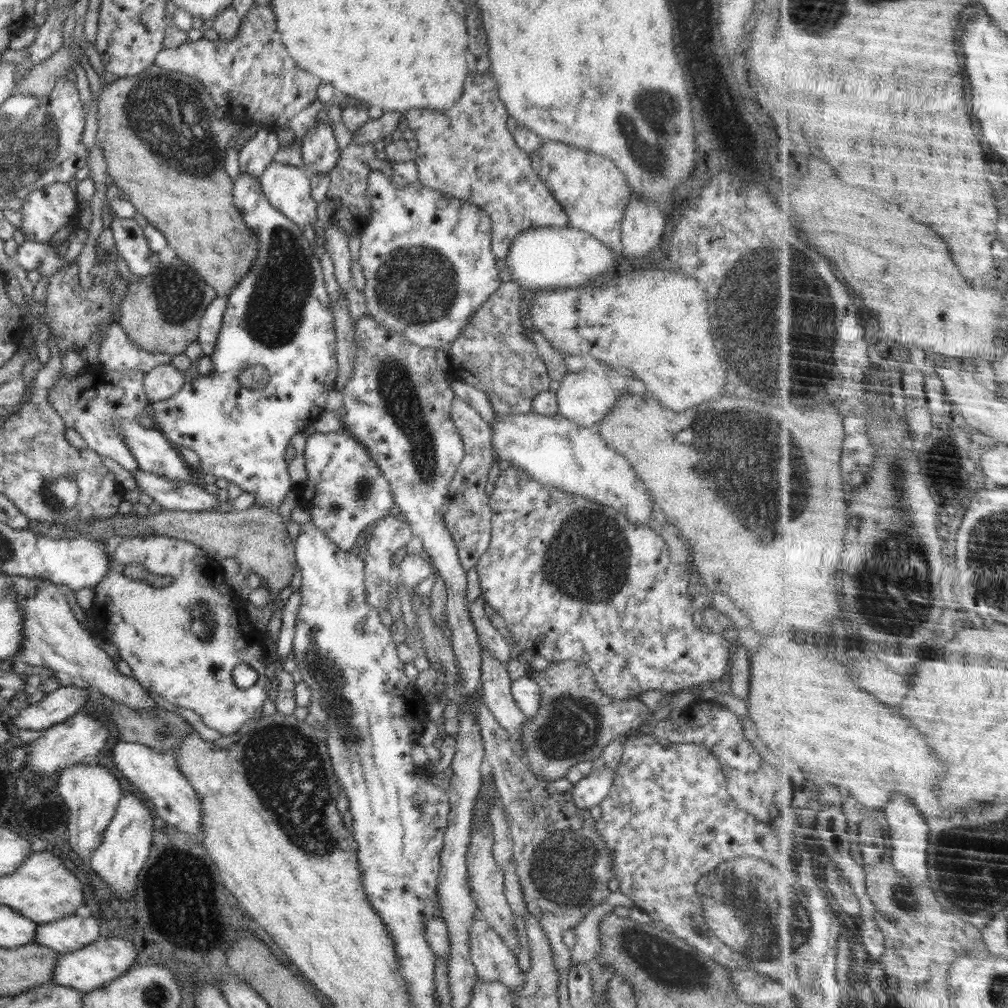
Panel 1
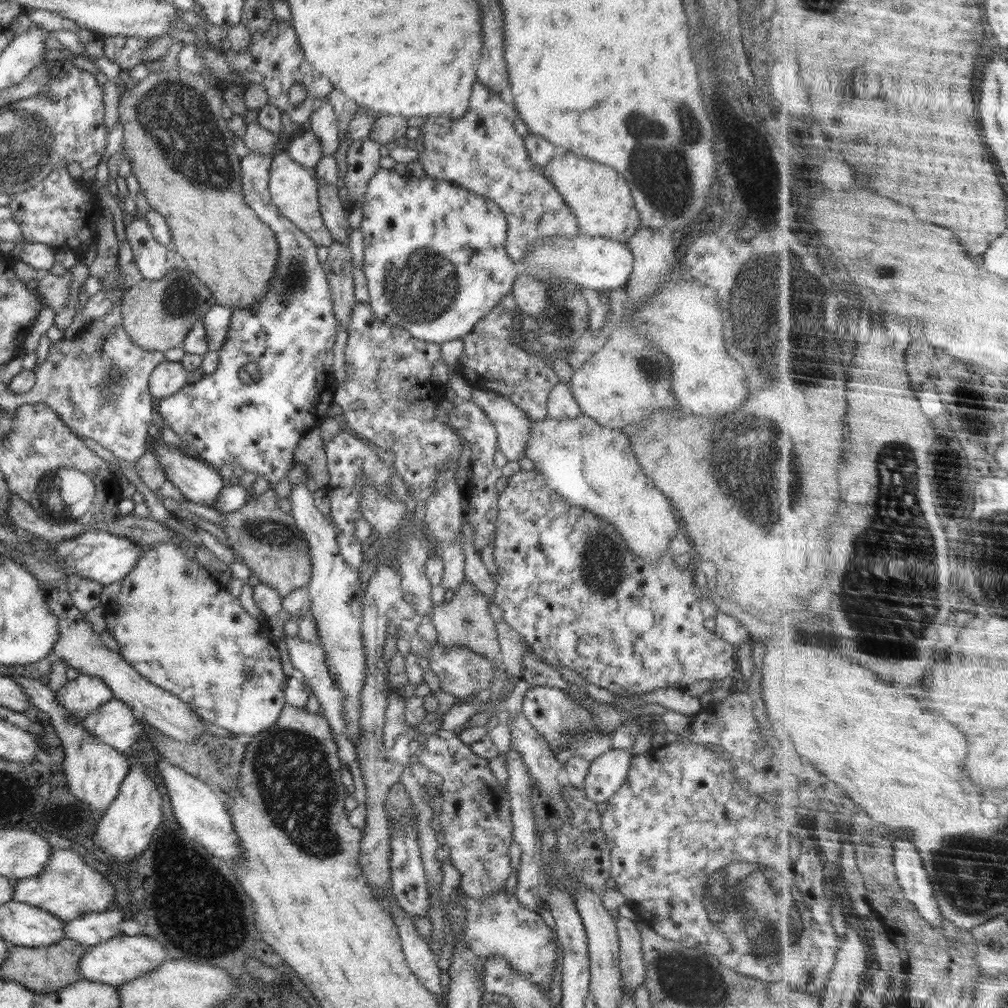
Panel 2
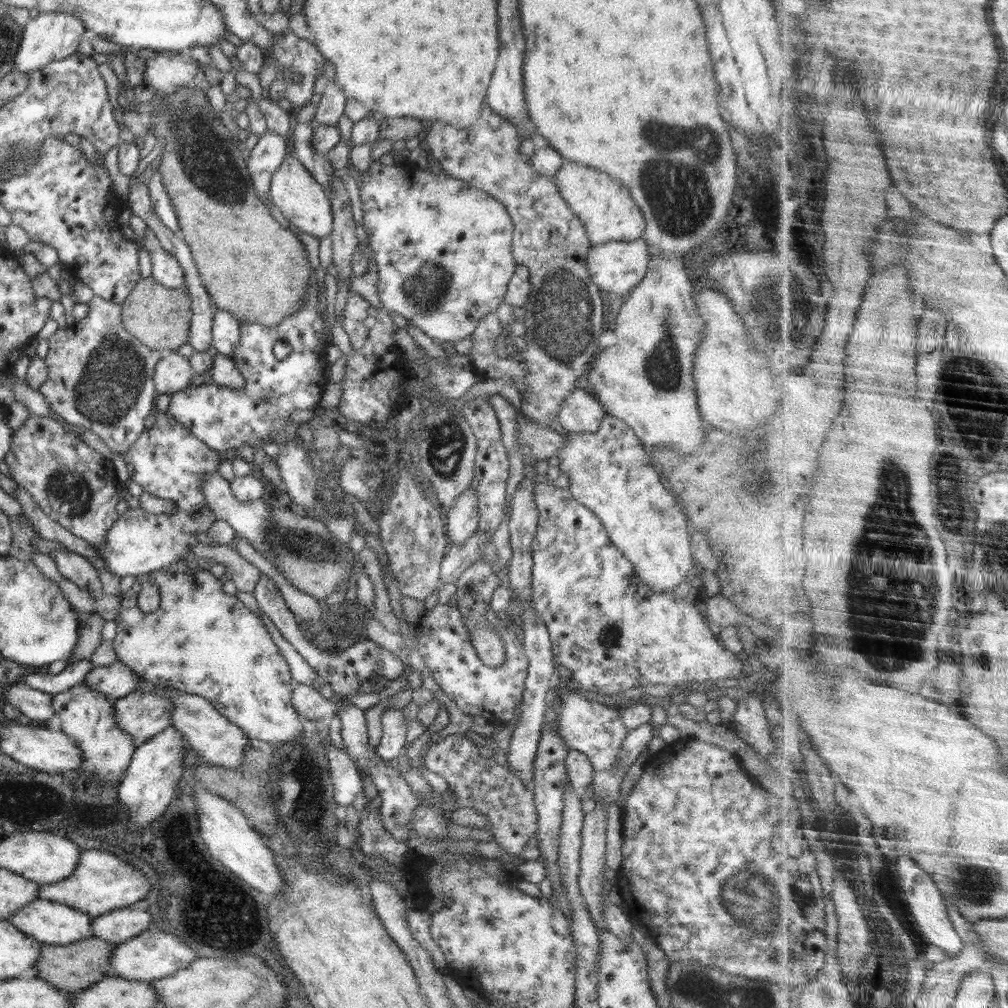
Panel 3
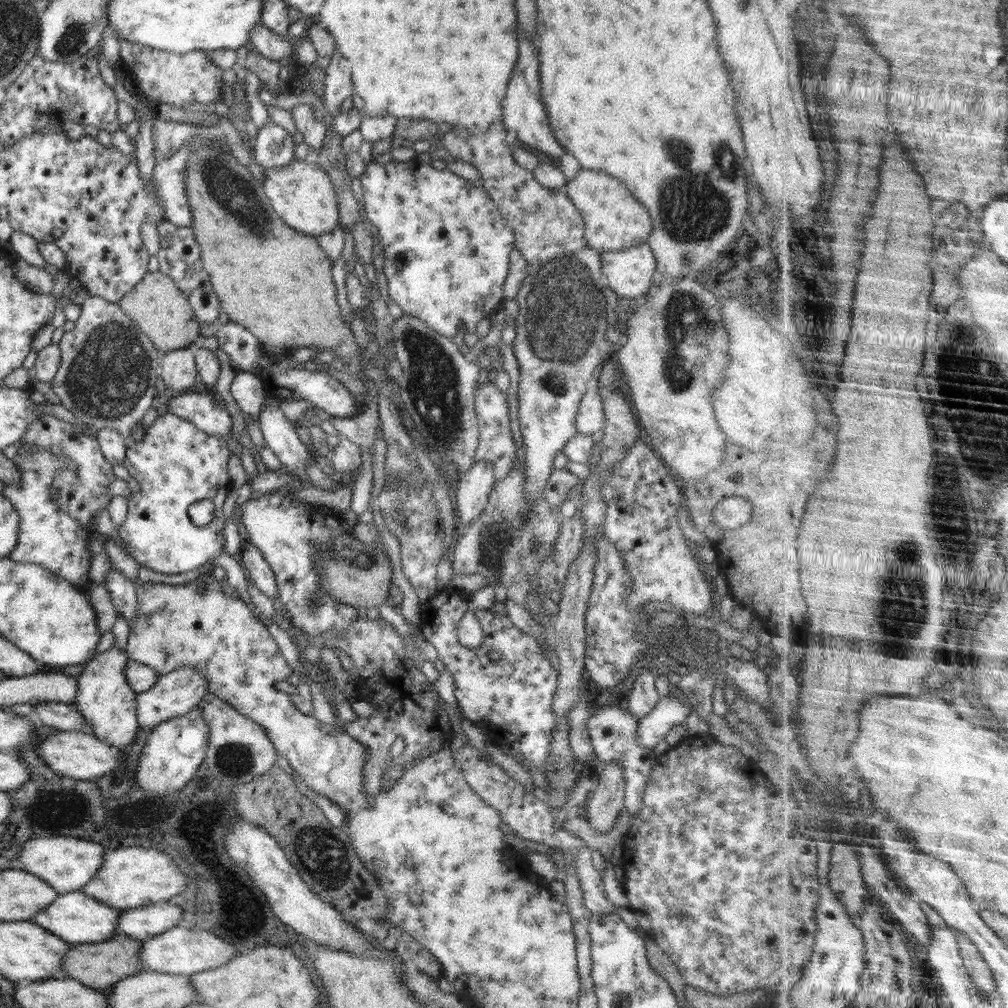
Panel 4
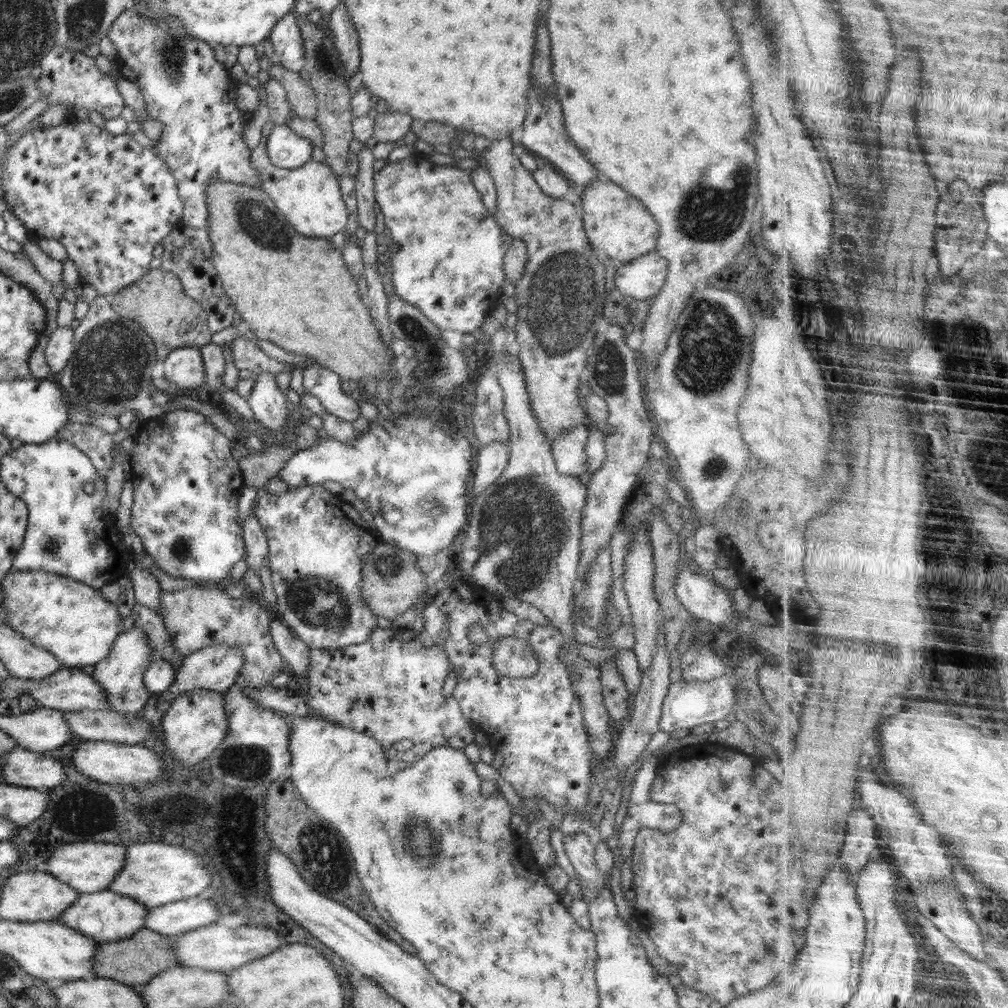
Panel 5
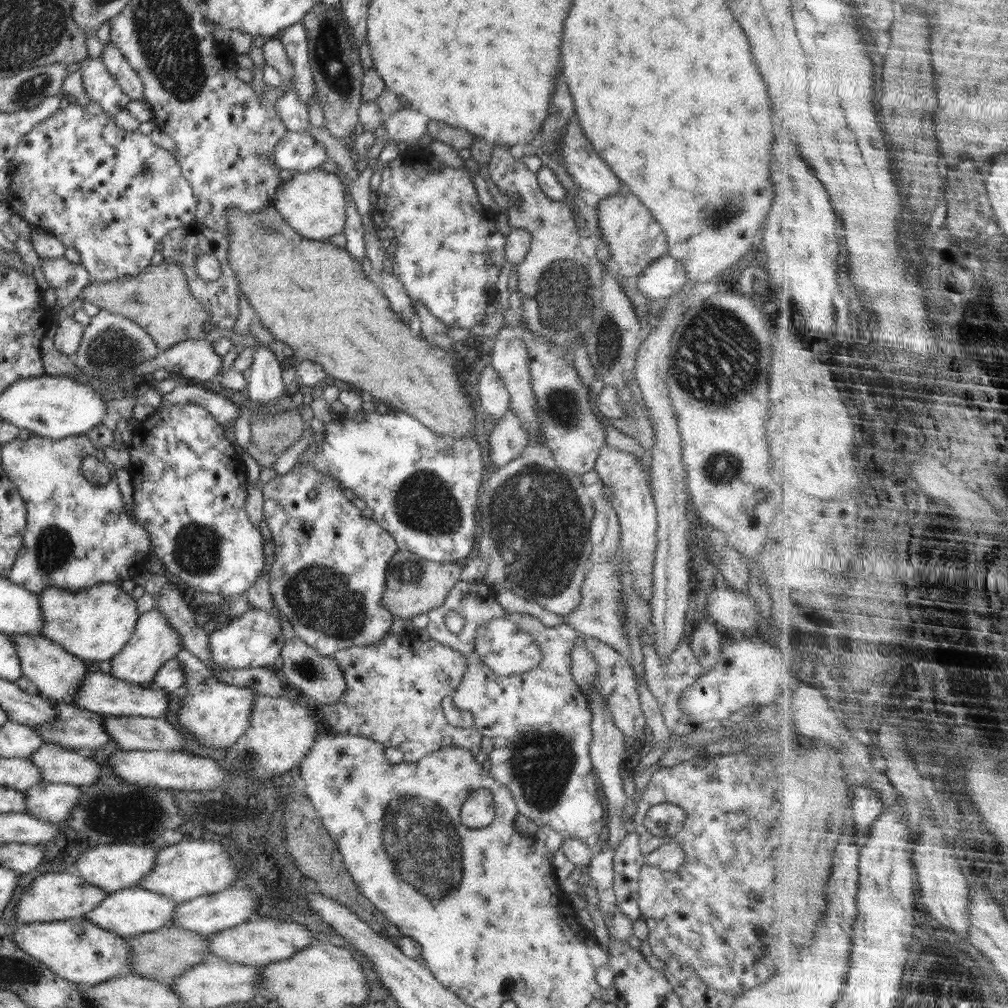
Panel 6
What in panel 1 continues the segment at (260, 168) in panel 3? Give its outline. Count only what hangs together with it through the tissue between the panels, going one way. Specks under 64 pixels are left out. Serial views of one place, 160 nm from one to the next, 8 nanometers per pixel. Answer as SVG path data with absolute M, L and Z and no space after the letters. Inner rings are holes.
M242 173L240 178L233 184L233 203L241 210L242 218L245 225L250 230L253 230L255 234L255 240L257 240L258 254L255 256L251 269L237 282L237 285L231 290L231 293L227 296L227 307L224 312L223 324L221 331L218 335L218 340L211 354L213 362L212 372L201 375L199 379L192 383L185 383L182 389L176 394L173 394L170 398L164 401L158 401L150 403L153 408L151 416L155 420L155 427L159 429L161 433L171 442L171 444L177 448L185 446L194 450L200 458L200 464L202 467L202 474L212 474L217 478L226 478L228 482L240 486L244 492L251 492L254 494L254 505L263 506L264 508L279 508L280 504L284 502L284 497L291 489L293 484L289 475L288 462L286 462L285 454L290 439L297 432L308 433L312 428L312 424L317 421L320 413L325 410L326 398L328 398L328 392L335 388L337 379L337 358L335 353L335 344L337 343L335 337L335 326L333 318L332 304L330 303L330 297L326 292L326 285L323 279L322 267L320 266L320 259L316 257L313 247L310 242L304 237L303 227L294 224L288 217L284 216L278 210L276 210L261 192L261 185L259 176L248 175L248 173ZM255 366L262 366L268 370L267 383L260 388L250 386L243 386L242 380L243 373L248 373L251 368Z

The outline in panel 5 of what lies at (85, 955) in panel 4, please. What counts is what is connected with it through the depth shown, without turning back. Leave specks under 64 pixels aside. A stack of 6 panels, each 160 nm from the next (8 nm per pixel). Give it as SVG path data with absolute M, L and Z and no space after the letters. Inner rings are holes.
M142 927L129 937L98 945L93 972L95 972L94 978L109 978L133 985L138 989L142 988L155 974L176 964L178 962L173 953L172 936L158 934L149 928Z

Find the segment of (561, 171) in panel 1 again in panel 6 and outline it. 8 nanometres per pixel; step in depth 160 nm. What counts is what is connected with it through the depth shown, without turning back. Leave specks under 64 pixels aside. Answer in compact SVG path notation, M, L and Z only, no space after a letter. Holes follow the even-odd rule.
M625 185L619 188L619 193L601 198L597 209L601 234L609 247L611 260L620 279L628 281L637 278L651 262L667 254L668 243L662 227L646 205Z

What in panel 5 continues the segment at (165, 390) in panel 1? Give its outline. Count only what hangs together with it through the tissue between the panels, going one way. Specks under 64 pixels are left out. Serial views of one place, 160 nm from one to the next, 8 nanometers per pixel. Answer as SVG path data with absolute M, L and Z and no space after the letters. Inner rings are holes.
M182 347L168 353L157 371L169 380L174 391L205 386L204 361L199 348Z

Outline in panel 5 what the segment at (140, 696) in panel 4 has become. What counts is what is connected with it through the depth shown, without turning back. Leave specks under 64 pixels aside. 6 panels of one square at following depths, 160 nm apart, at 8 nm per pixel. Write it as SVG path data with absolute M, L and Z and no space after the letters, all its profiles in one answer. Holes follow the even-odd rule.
M215 644L206 646L204 650L198 650L182 660L182 665L175 669L174 682L167 688L168 693L165 700L171 703L175 698L183 696L187 690L196 690L205 688L216 692L225 692L233 688L236 675L239 673L241 666L244 665L244 654L240 651L240 646L233 644Z

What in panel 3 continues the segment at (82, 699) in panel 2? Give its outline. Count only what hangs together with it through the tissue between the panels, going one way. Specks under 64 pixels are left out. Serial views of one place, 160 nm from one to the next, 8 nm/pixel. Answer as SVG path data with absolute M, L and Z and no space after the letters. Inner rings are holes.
M116 660L109 666L92 667L83 683L91 690L101 692L113 702L138 690L141 680L142 678L131 668Z

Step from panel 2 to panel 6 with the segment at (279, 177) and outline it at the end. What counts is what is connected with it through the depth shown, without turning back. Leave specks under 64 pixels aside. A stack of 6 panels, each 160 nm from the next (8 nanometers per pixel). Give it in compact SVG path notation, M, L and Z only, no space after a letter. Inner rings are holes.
M320 167L308 172L294 172L290 180L278 186L272 205L282 218L304 238L326 241L345 229L347 200L341 180Z

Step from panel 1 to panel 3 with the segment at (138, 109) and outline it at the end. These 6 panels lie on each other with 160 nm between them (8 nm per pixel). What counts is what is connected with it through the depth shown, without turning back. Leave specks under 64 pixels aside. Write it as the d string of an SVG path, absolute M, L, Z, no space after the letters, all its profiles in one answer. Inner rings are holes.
M180 88L161 99L166 104L156 112L156 118L145 121L152 123L148 132L164 142L158 173L162 175L162 185L174 205L180 235L190 247L212 304L217 309L227 310L239 324L260 324L270 328L284 322L303 305L309 280L314 276L305 244L290 229L282 227L270 215L266 203L258 198L242 147L221 120L215 118L216 112L207 94L192 88Z

